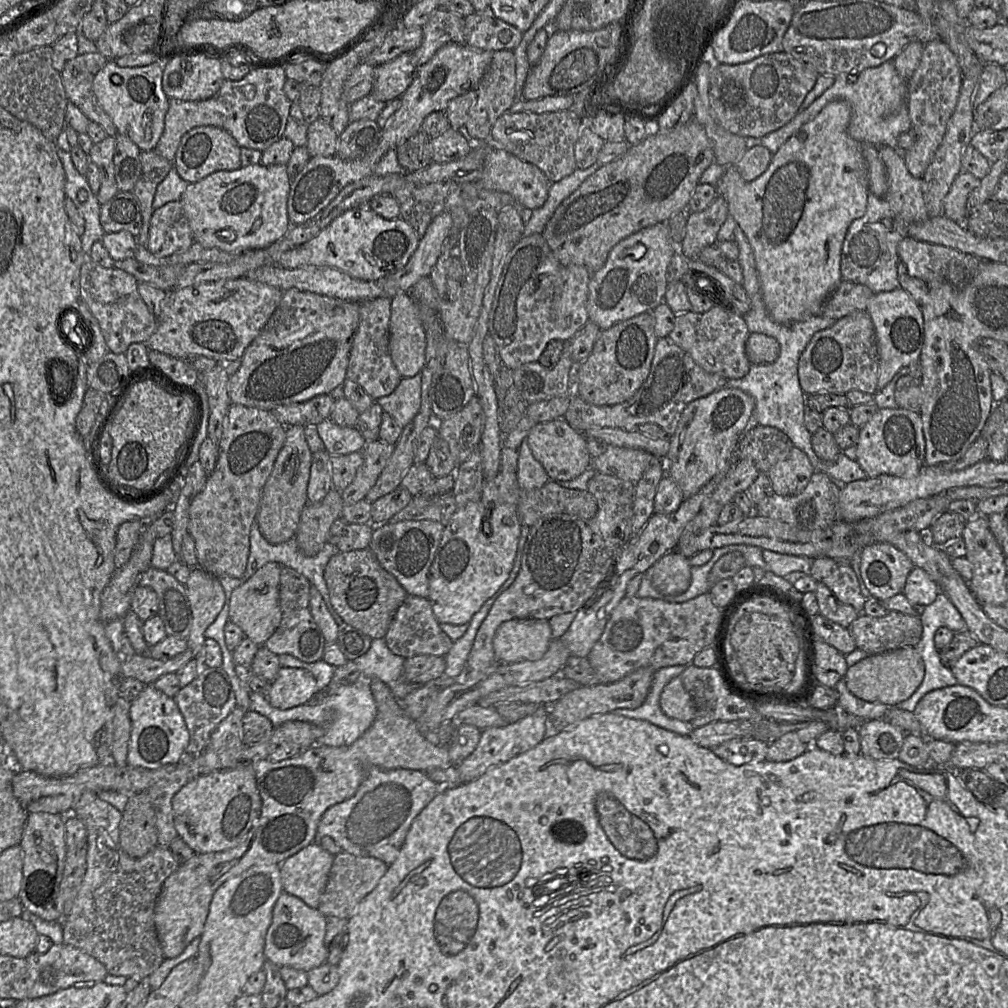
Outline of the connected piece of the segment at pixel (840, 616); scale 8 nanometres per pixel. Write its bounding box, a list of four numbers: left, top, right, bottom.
[815,582,861,627]

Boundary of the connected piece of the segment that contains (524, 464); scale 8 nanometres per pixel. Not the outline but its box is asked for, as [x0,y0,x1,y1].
[516,440,550,491]

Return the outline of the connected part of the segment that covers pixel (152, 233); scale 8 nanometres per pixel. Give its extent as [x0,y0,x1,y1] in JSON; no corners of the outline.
[146,200,193,257]

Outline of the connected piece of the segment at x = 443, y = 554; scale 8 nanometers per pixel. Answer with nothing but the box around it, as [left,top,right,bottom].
[428,501,522,625]

